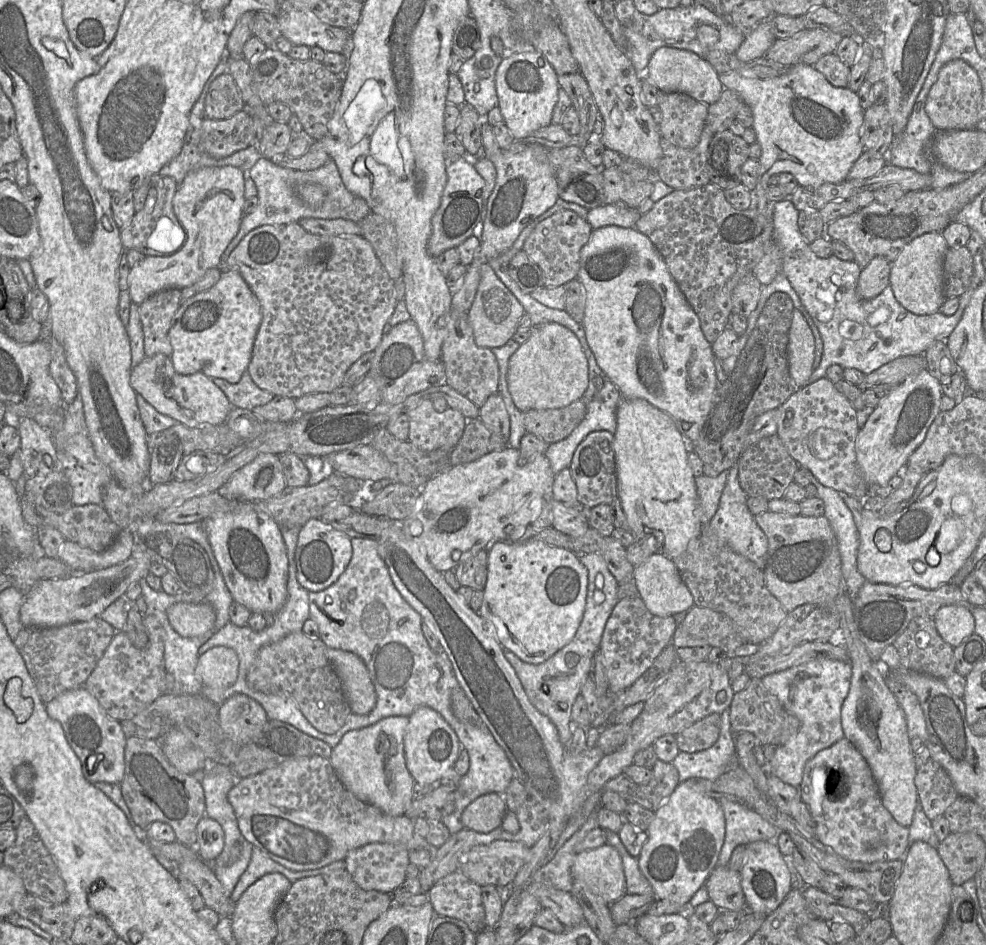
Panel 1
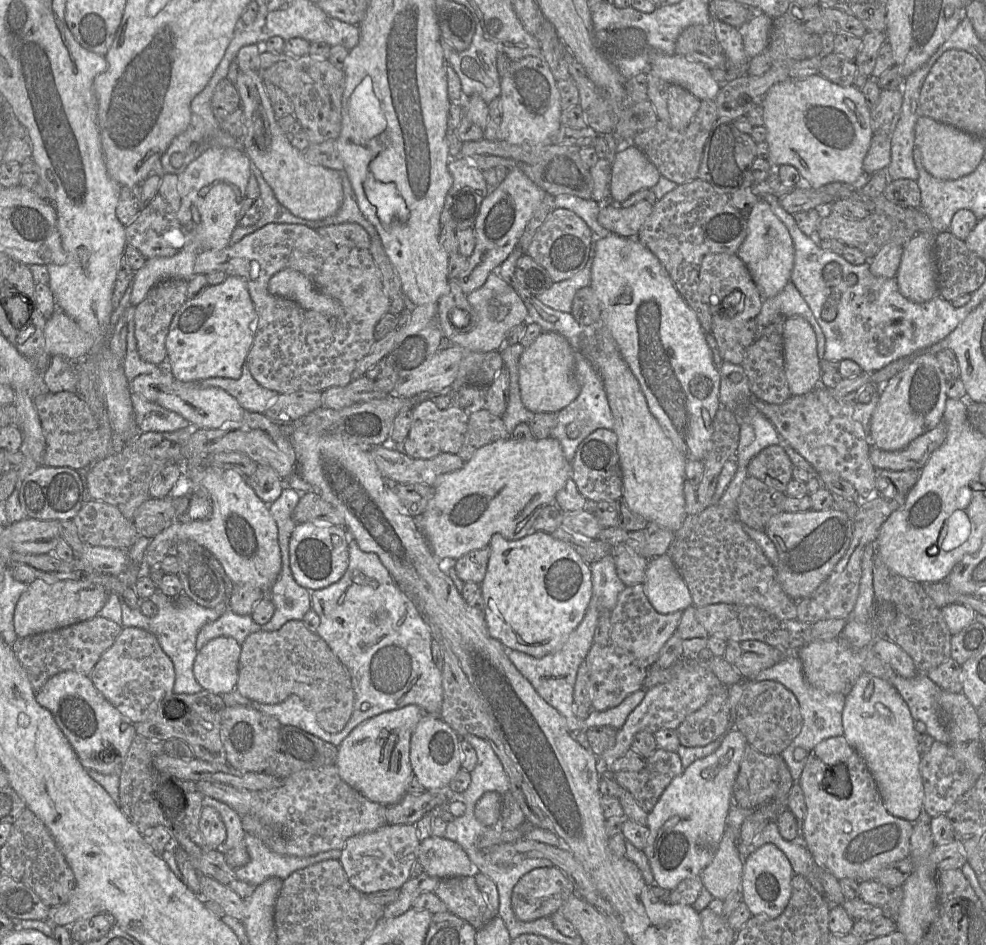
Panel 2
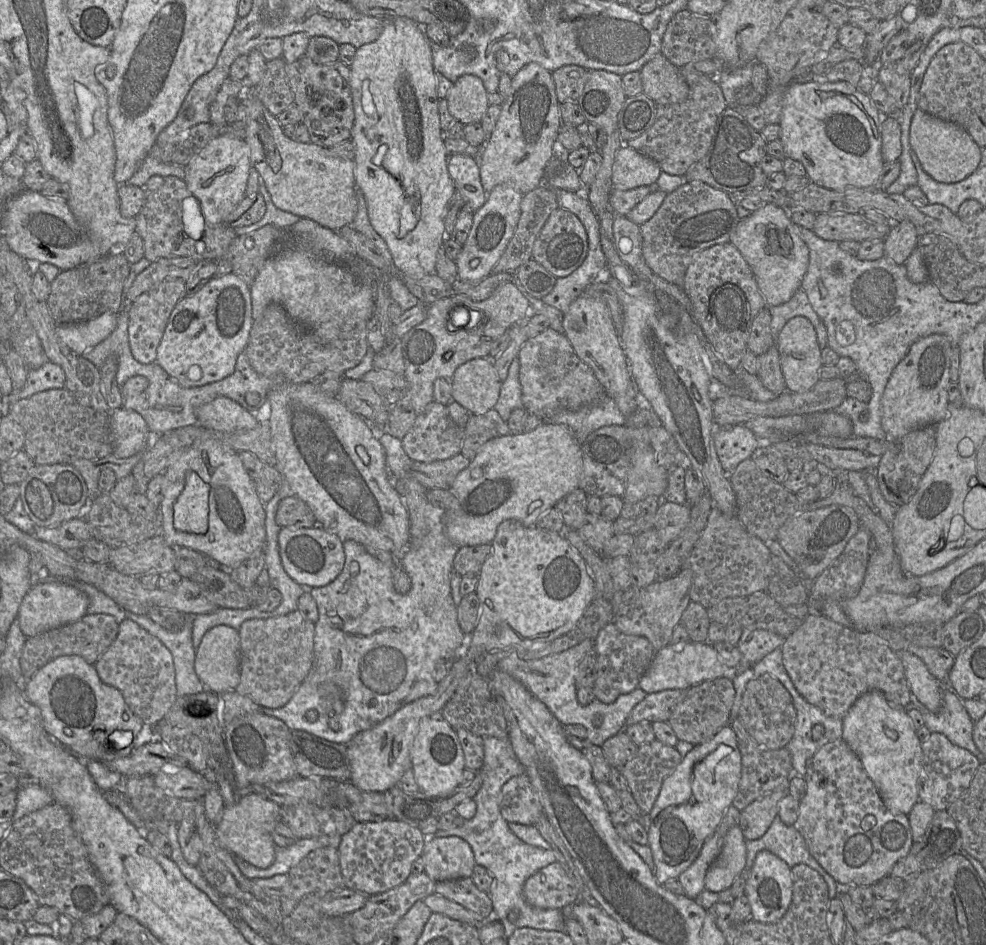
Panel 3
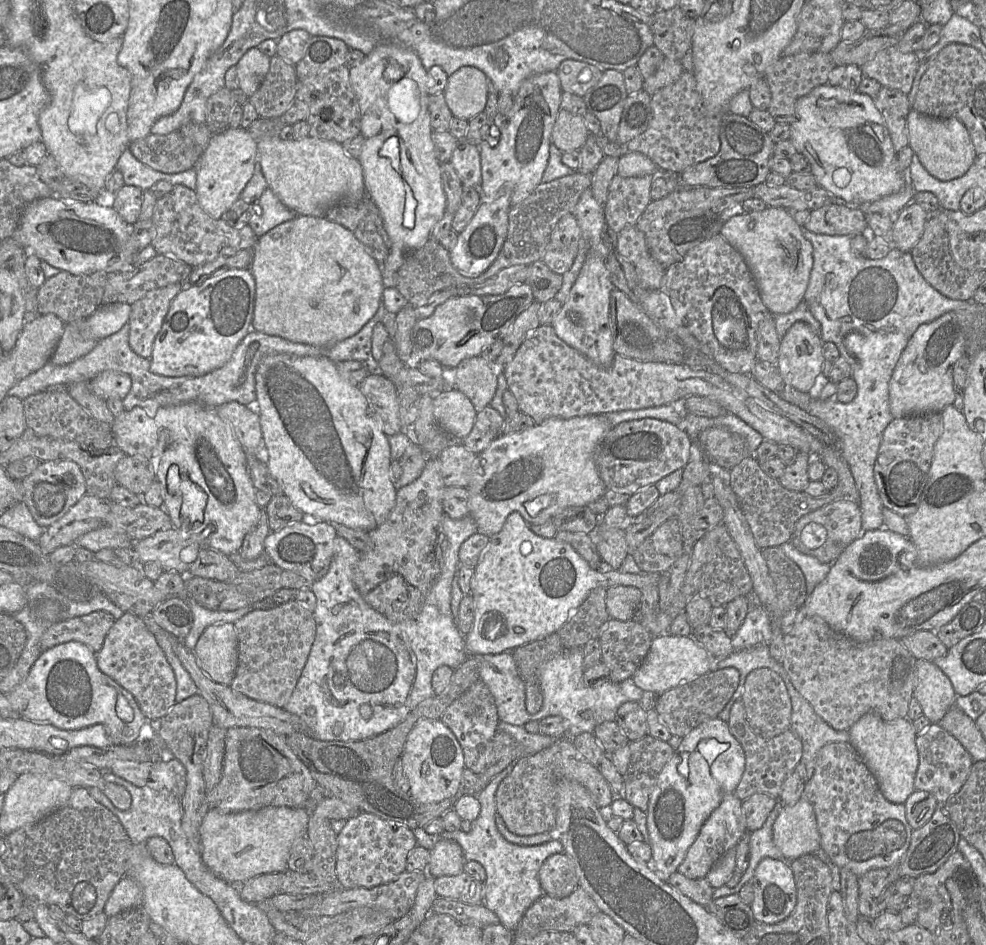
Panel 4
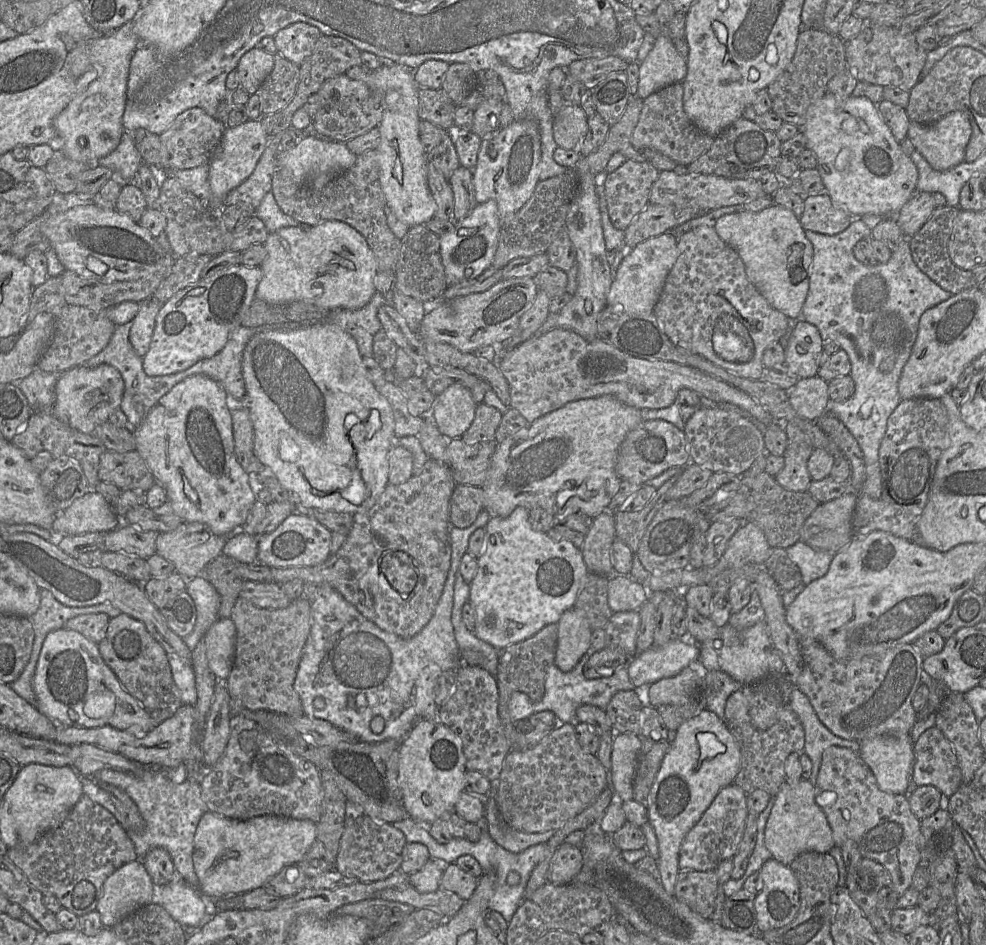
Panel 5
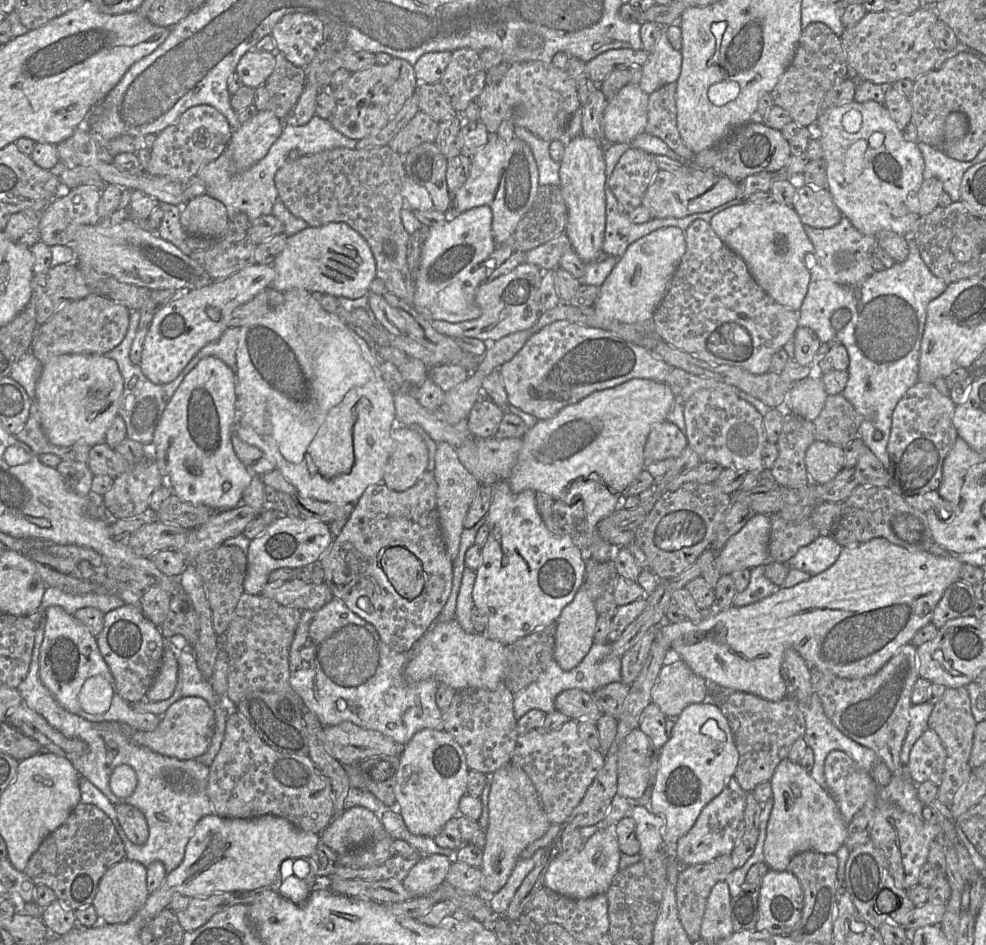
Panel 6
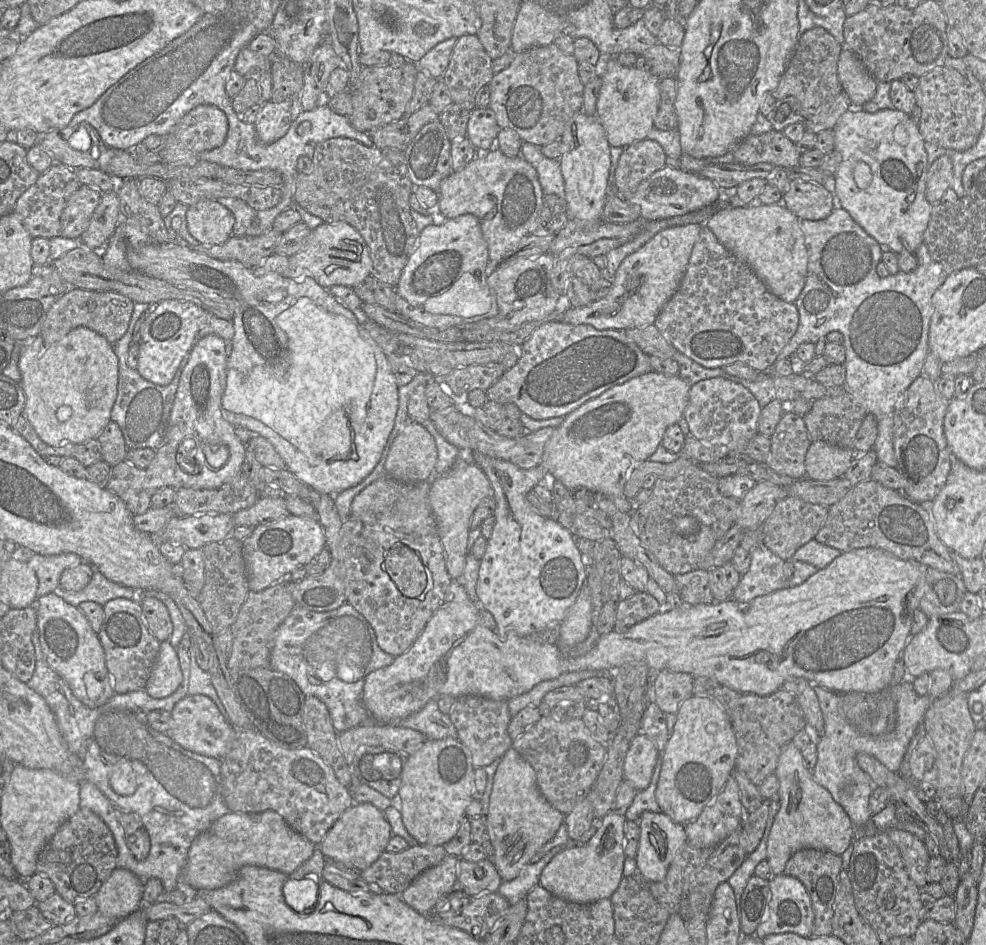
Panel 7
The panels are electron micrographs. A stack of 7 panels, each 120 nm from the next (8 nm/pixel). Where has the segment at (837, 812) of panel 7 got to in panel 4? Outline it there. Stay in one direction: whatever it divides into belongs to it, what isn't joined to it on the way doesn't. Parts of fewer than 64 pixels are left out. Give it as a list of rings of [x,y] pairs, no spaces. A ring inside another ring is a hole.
[[[806,798],[782,807],[773,824],[773,843],[786,861],[813,854],[821,848],[815,812]]]

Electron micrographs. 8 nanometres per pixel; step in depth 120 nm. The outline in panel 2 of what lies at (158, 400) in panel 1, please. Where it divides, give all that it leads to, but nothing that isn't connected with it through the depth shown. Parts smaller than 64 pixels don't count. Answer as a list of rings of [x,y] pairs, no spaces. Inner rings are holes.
[[[168,364],[158,374],[140,374],[131,382],[131,391],[184,417],[194,429],[218,429],[243,419],[245,410],[237,400],[218,387],[200,387],[199,383],[181,382],[174,378]]]

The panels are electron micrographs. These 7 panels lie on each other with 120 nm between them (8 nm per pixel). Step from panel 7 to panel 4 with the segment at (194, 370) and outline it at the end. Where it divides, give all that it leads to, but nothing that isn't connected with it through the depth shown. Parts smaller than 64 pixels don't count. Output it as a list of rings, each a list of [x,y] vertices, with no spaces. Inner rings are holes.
[[[191,401],[178,405],[161,407],[157,410],[156,414],[151,417],[143,408],[134,407],[131,411],[125,410],[119,416],[114,417],[114,422],[111,427],[114,435],[114,443],[124,452],[125,455],[147,458],[155,463],[155,480],[157,480],[161,485],[164,500],[163,508],[170,517],[172,527],[189,534],[199,535],[202,534],[205,528],[212,526],[210,535],[205,538],[206,547],[221,552],[226,556],[239,552],[245,535],[257,524],[262,507],[260,507],[256,502],[256,488],[254,487],[250,476],[245,452],[243,451],[239,441],[234,436],[231,426],[219,417],[216,408],[209,408],[200,402]]]

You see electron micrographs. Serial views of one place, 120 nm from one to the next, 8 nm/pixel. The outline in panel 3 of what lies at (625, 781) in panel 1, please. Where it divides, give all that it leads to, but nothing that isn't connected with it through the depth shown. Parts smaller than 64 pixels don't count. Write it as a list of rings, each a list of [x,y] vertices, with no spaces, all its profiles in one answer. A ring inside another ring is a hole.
[[[657,739],[638,746],[635,755],[621,768],[628,788],[641,812],[649,815],[665,778],[682,760],[676,747]]]

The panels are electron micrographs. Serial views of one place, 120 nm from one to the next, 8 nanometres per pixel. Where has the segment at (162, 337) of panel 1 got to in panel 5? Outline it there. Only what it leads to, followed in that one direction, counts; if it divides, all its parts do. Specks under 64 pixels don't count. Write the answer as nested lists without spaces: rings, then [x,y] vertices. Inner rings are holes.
[[[154,297],[138,304],[139,312],[132,320],[129,340],[137,355],[143,358],[149,350],[156,317],[163,304]]]

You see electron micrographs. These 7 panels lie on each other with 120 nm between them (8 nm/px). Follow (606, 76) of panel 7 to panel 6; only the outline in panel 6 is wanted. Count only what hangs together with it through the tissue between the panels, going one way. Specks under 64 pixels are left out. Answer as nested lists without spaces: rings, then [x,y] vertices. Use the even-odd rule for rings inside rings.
[[[626,84],[607,102],[603,114],[604,144],[630,143],[645,131],[648,99],[638,84]]]

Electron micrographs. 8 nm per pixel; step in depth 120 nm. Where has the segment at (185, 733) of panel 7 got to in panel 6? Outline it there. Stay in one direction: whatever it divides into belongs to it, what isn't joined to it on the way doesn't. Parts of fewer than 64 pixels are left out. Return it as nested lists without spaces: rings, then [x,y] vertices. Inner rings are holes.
[[[182,697],[174,702],[160,719],[153,731],[135,730],[133,743],[146,747],[155,753],[179,760],[196,759],[209,748],[215,732],[215,714],[206,700],[200,697]]]

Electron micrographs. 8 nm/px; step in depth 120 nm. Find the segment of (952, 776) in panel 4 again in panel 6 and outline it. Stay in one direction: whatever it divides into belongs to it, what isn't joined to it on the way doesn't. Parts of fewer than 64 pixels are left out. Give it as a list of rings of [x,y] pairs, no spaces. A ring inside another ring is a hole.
[[[927,729],[914,743],[907,770],[914,783],[930,781],[939,786],[944,774],[946,750],[936,732]]]

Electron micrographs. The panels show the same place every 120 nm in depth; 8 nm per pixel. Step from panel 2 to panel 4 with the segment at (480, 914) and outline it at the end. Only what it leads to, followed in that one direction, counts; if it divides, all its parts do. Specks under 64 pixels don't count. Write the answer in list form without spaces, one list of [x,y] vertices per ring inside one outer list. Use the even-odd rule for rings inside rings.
[[[465,871],[455,876],[436,878],[434,886],[437,897],[471,905],[481,904],[484,900],[484,882],[476,880]]]

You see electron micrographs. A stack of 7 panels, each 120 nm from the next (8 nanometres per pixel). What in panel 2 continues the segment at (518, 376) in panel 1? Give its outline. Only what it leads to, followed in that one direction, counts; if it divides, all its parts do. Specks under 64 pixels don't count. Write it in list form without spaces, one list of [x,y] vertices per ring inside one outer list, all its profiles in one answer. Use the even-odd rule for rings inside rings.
[[[542,332],[526,347],[518,362],[519,386],[524,406],[533,413],[558,412],[580,393],[575,377],[575,354],[568,340],[556,332]]]

